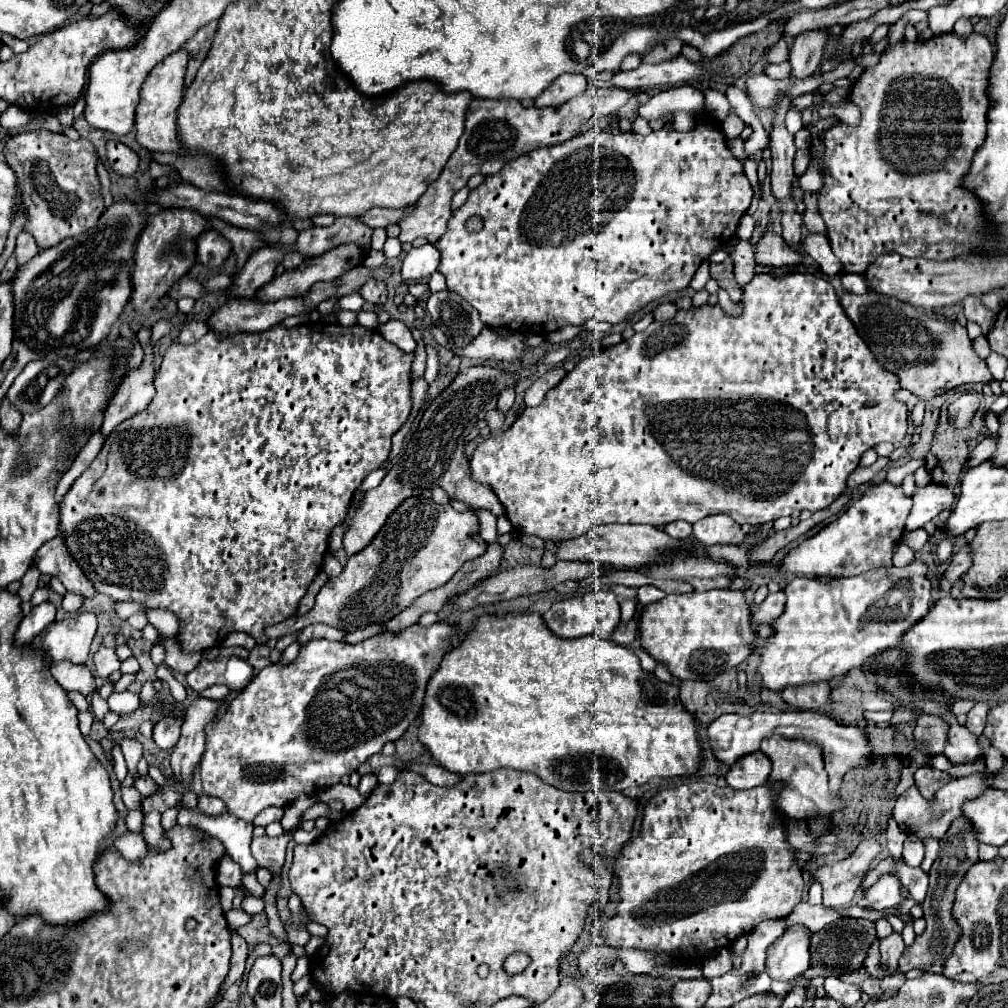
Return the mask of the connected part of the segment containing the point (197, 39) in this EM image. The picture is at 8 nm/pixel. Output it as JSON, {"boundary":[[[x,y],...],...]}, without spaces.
{"boundary":[[[212,21],[212,23],[200,27],[192,35],[192,39],[186,41],[186,45],[184,45],[184,49],[188,51],[188,71],[186,71],[186,81],[184,81],[186,87],[190,87],[190,83],[196,77],[198,67],[204,63],[210,47],[212,47],[212,39],[214,39],[216,31],[218,31],[218,21]]]}

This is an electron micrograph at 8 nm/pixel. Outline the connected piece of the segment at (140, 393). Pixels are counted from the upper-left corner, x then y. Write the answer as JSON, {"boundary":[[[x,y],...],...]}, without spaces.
{"boundary":[[[144,325],[136,331],[136,339],[144,347],[144,363],[140,369],[130,369],[124,377],[124,381],[118,387],[118,393],[110,401],[104,423],[102,423],[102,435],[104,439],[114,431],[116,425],[132,417],[134,413],[148,407],[154,395],[154,367],[152,367],[152,347],[150,347],[150,325]]]}

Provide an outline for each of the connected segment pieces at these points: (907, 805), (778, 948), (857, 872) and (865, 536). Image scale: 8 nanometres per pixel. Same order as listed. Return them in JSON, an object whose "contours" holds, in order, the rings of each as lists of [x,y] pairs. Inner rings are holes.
{"contours":[[[[966,775],[966,777],[950,779],[946,785],[940,787],[934,801],[922,799],[920,791],[916,787],[910,787],[896,799],[892,817],[906,835],[911,833],[918,835],[921,839],[926,837],[942,839],[944,833],[948,831],[948,827],[952,825],[952,819],[958,819],[960,803],[964,803],[964,799],[972,799],[972,795],[978,795],[984,789],[988,789],[984,783],[984,775]]],[[[802,925],[790,927],[774,941],[766,957],[766,973],[778,981],[790,981],[808,969],[810,931]]],[[[876,837],[860,841],[856,851],[834,863],[820,867],[814,875],[824,889],[822,905],[828,909],[838,909],[848,905],[854,899],[854,893],[862,885],[866,873],[870,871],[872,861],[882,853],[882,845]]],[[[880,483],[870,487],[858,501],[854,501],[836,521],[820,529],[814,537],[806,539],[794,549],[782,563],[782,571],[794,575],[832,575],[832,577],[854,577],[870,569],[890,567],[892,549],[900,543],[904,519],[912,507],[912,499],[904,495],[902,487]]]]}

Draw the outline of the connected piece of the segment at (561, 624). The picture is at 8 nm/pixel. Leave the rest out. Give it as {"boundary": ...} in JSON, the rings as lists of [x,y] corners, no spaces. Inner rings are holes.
{"boundary":[[[592,591],[586,593],[584,597],[570,597],[556,601],[544,615],[544,621],[548,629],[564,639],[574,639],[574,637],[584,637],[584,635],[598,635],[602,639],[610,639],[614,629],[620,623],[620,605],[618,599],[612,591]]]}

